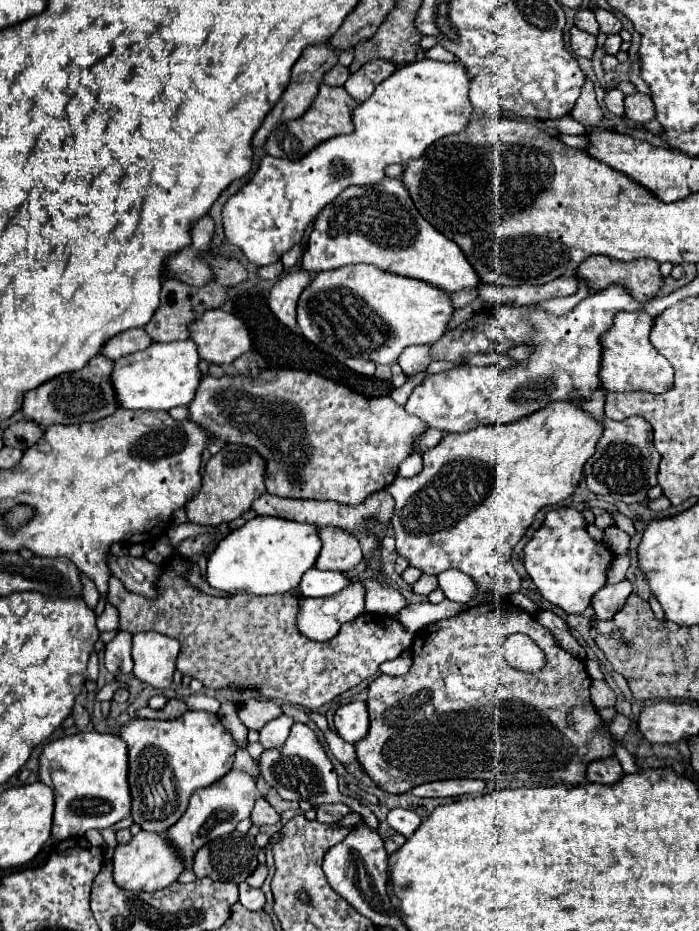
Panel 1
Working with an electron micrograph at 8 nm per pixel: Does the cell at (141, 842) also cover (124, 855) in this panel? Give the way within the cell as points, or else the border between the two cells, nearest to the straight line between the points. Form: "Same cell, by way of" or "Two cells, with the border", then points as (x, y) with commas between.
Same cell, by way of (139, 859)

